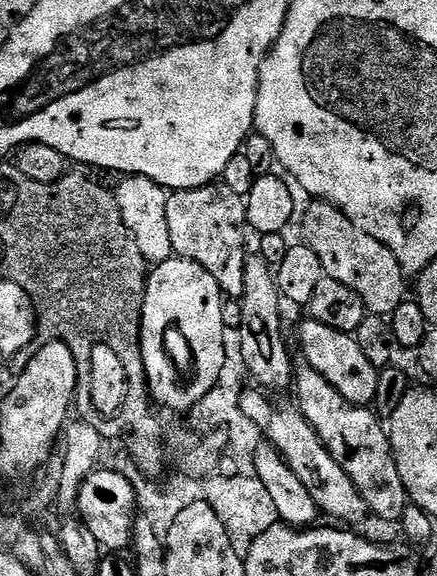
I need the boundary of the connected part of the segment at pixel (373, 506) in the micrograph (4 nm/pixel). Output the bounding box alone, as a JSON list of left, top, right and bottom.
[293,363,405,517]

